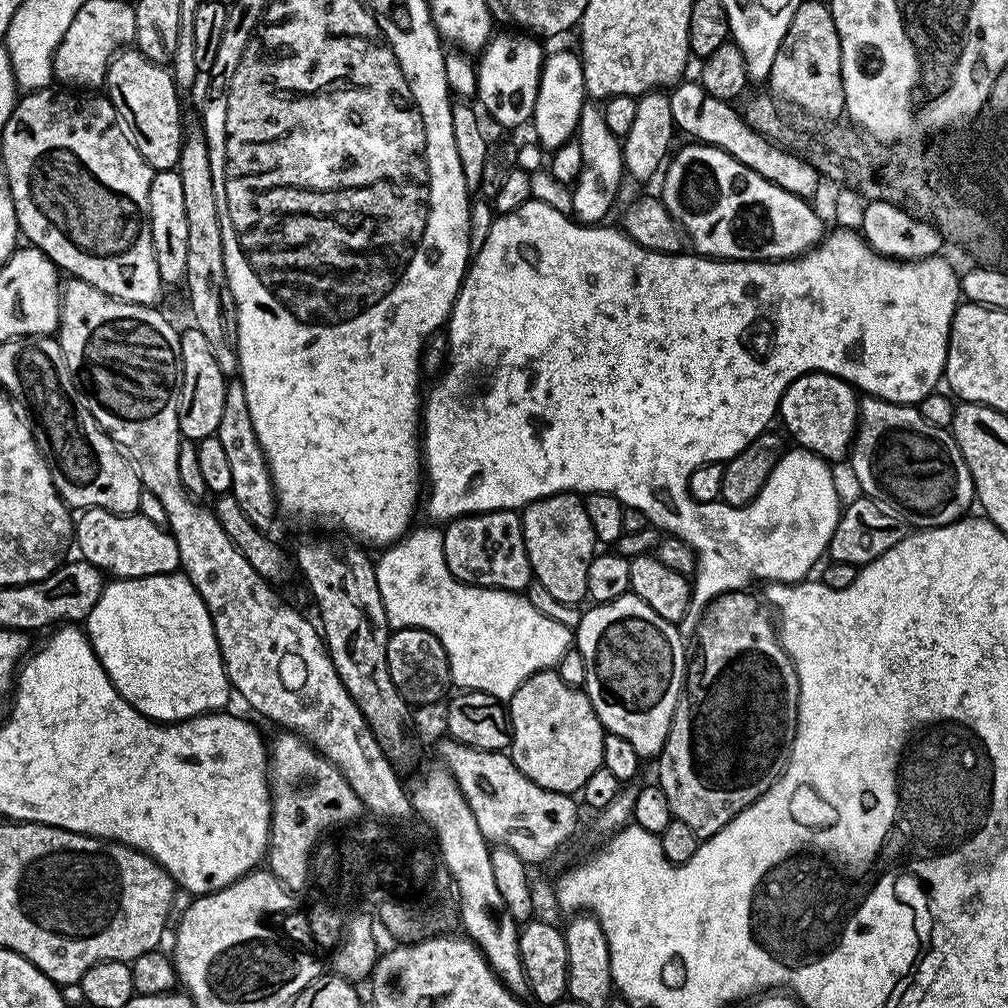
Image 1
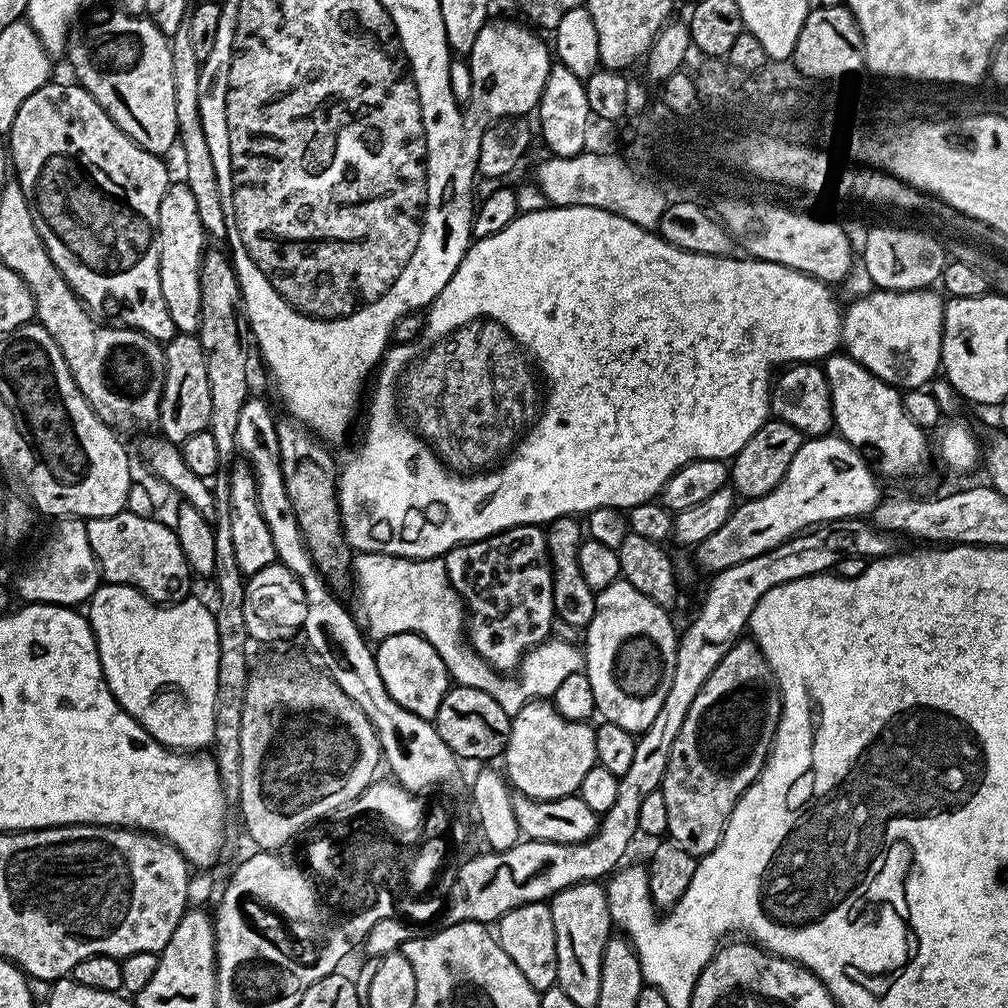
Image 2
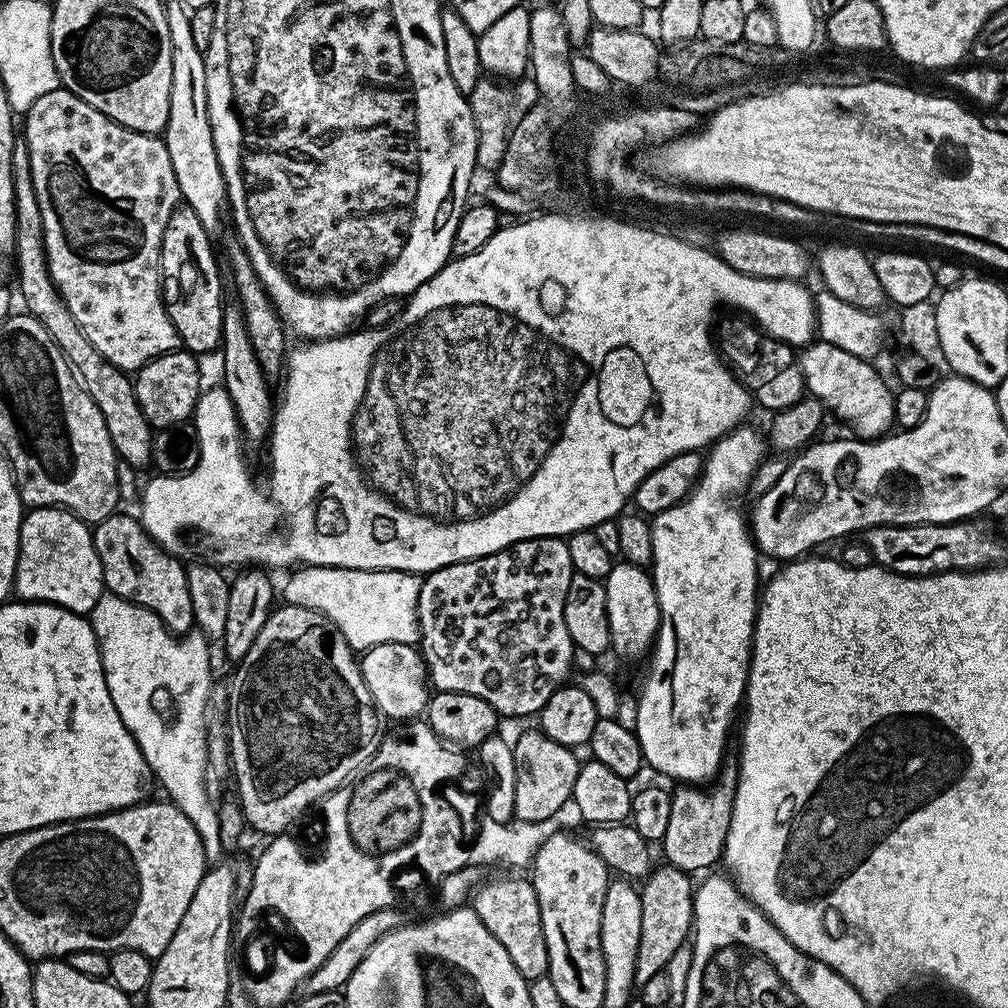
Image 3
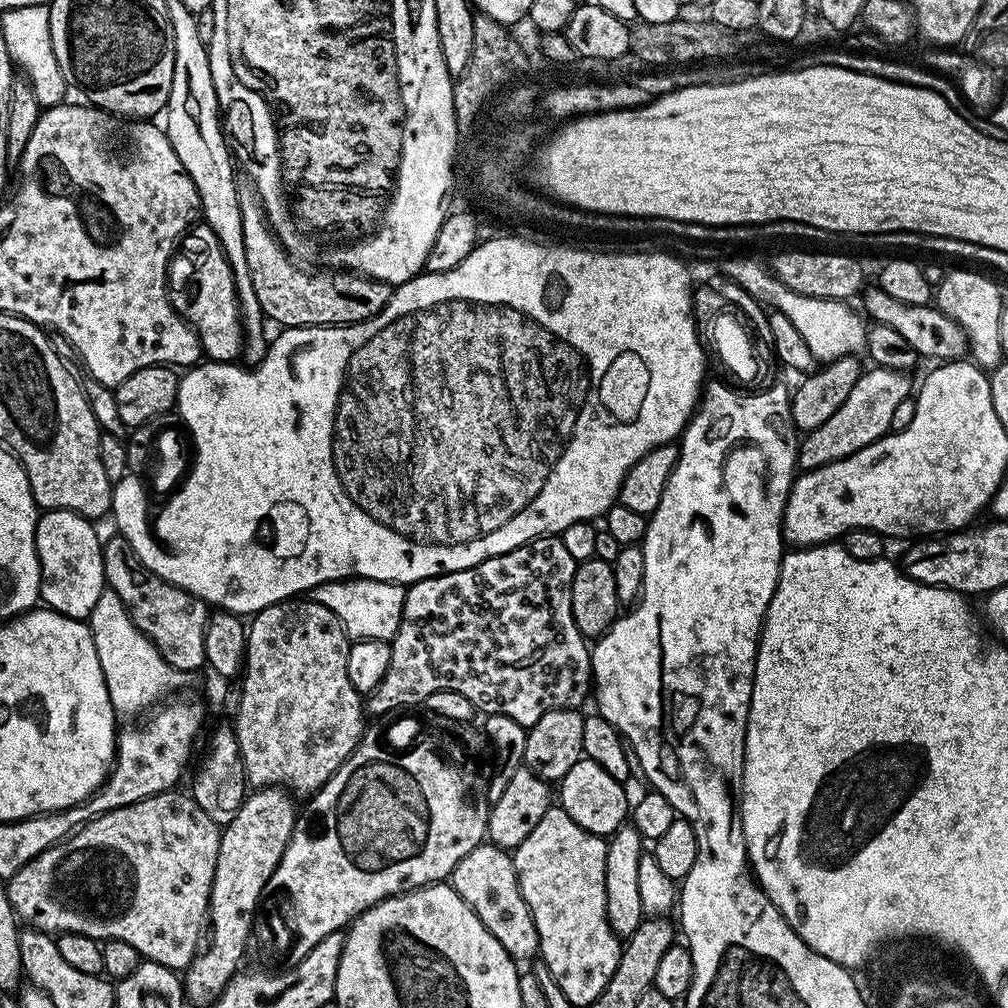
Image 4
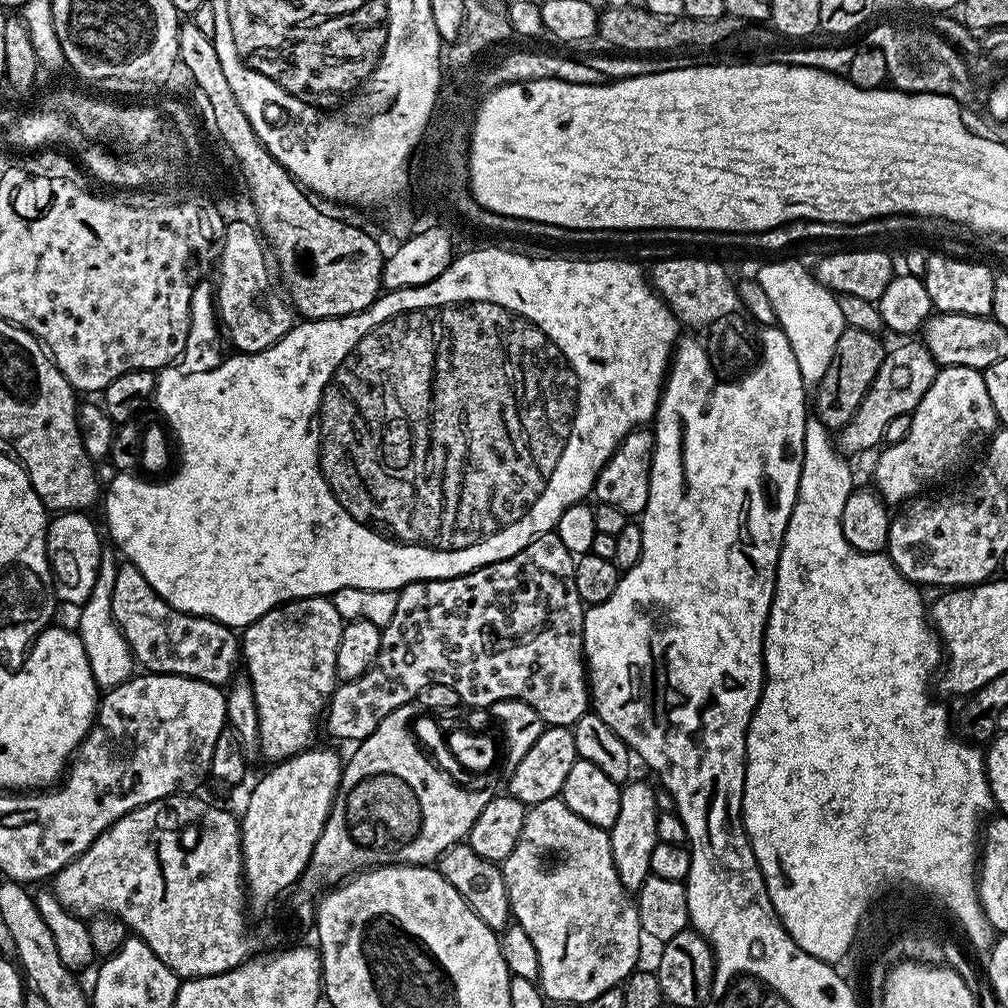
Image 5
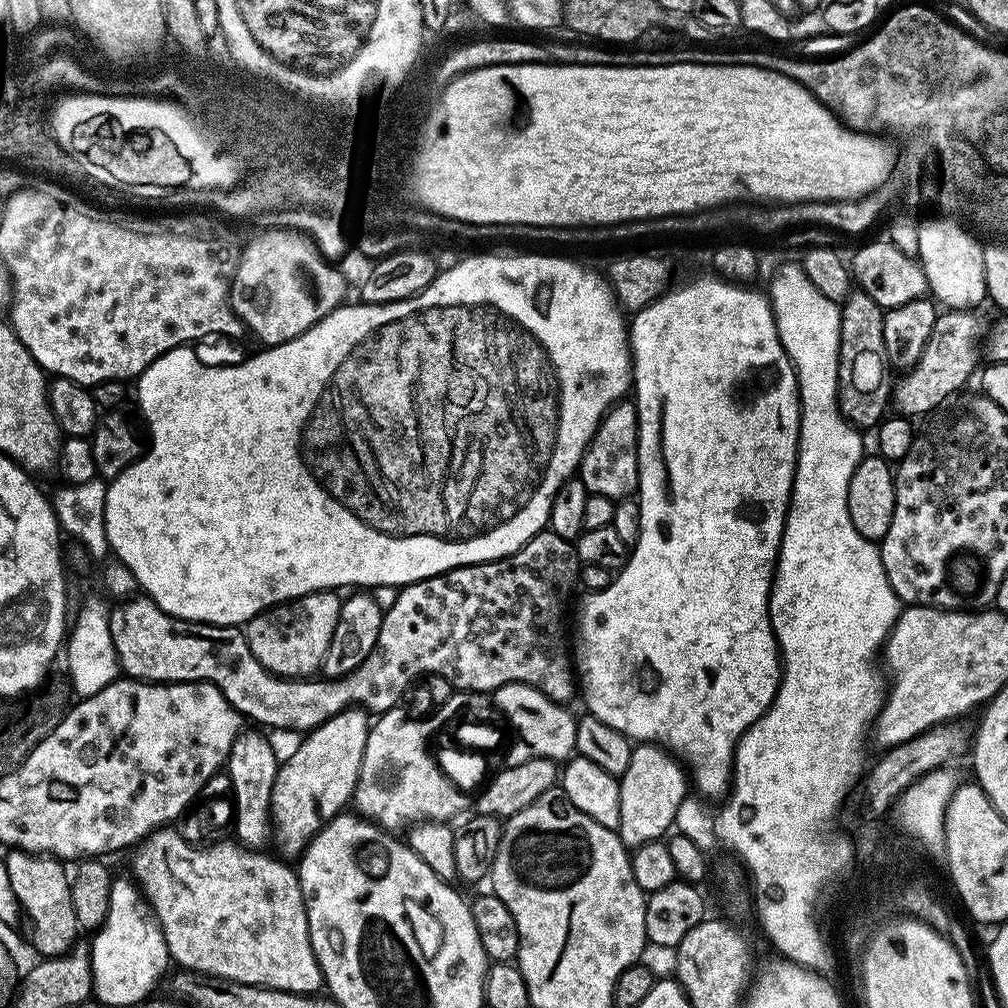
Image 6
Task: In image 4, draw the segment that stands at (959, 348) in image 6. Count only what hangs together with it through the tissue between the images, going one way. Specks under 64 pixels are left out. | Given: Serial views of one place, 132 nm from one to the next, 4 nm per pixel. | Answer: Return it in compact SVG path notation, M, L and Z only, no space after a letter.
M874 366L869 369L861 373L837 413L829 421L811 429L805 439L801 439L797 447L797 467L801 471L821 468L822 465L849 457L891 431L895 407L911 395L910 376L907 373L890 371L889 368Z

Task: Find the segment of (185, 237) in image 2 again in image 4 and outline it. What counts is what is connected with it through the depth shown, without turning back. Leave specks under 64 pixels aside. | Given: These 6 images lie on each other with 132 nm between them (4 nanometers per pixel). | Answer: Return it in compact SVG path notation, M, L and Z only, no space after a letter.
M200 222L187 233L192 244L205 244L204 257L197 264L188 264L184 256L177 255L168 269L168 291L178 315L196 329L203 355L218 364L231 364L241 359L244 351L244 326L240 319L240 306L236 303L236 283L232 267L220 249L218 238L207 224Z

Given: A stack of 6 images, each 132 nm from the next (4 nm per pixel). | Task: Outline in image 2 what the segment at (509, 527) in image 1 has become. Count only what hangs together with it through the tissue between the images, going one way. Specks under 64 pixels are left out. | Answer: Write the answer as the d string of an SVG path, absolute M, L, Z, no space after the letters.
M520 524L505 532L460 544L450 549L442 559L448 571L449 584L464 601L466 639L472 649L497 670L519 669L524 655L552 636L552 622L556 619L552 553L548 551L545 529L539 524Z

